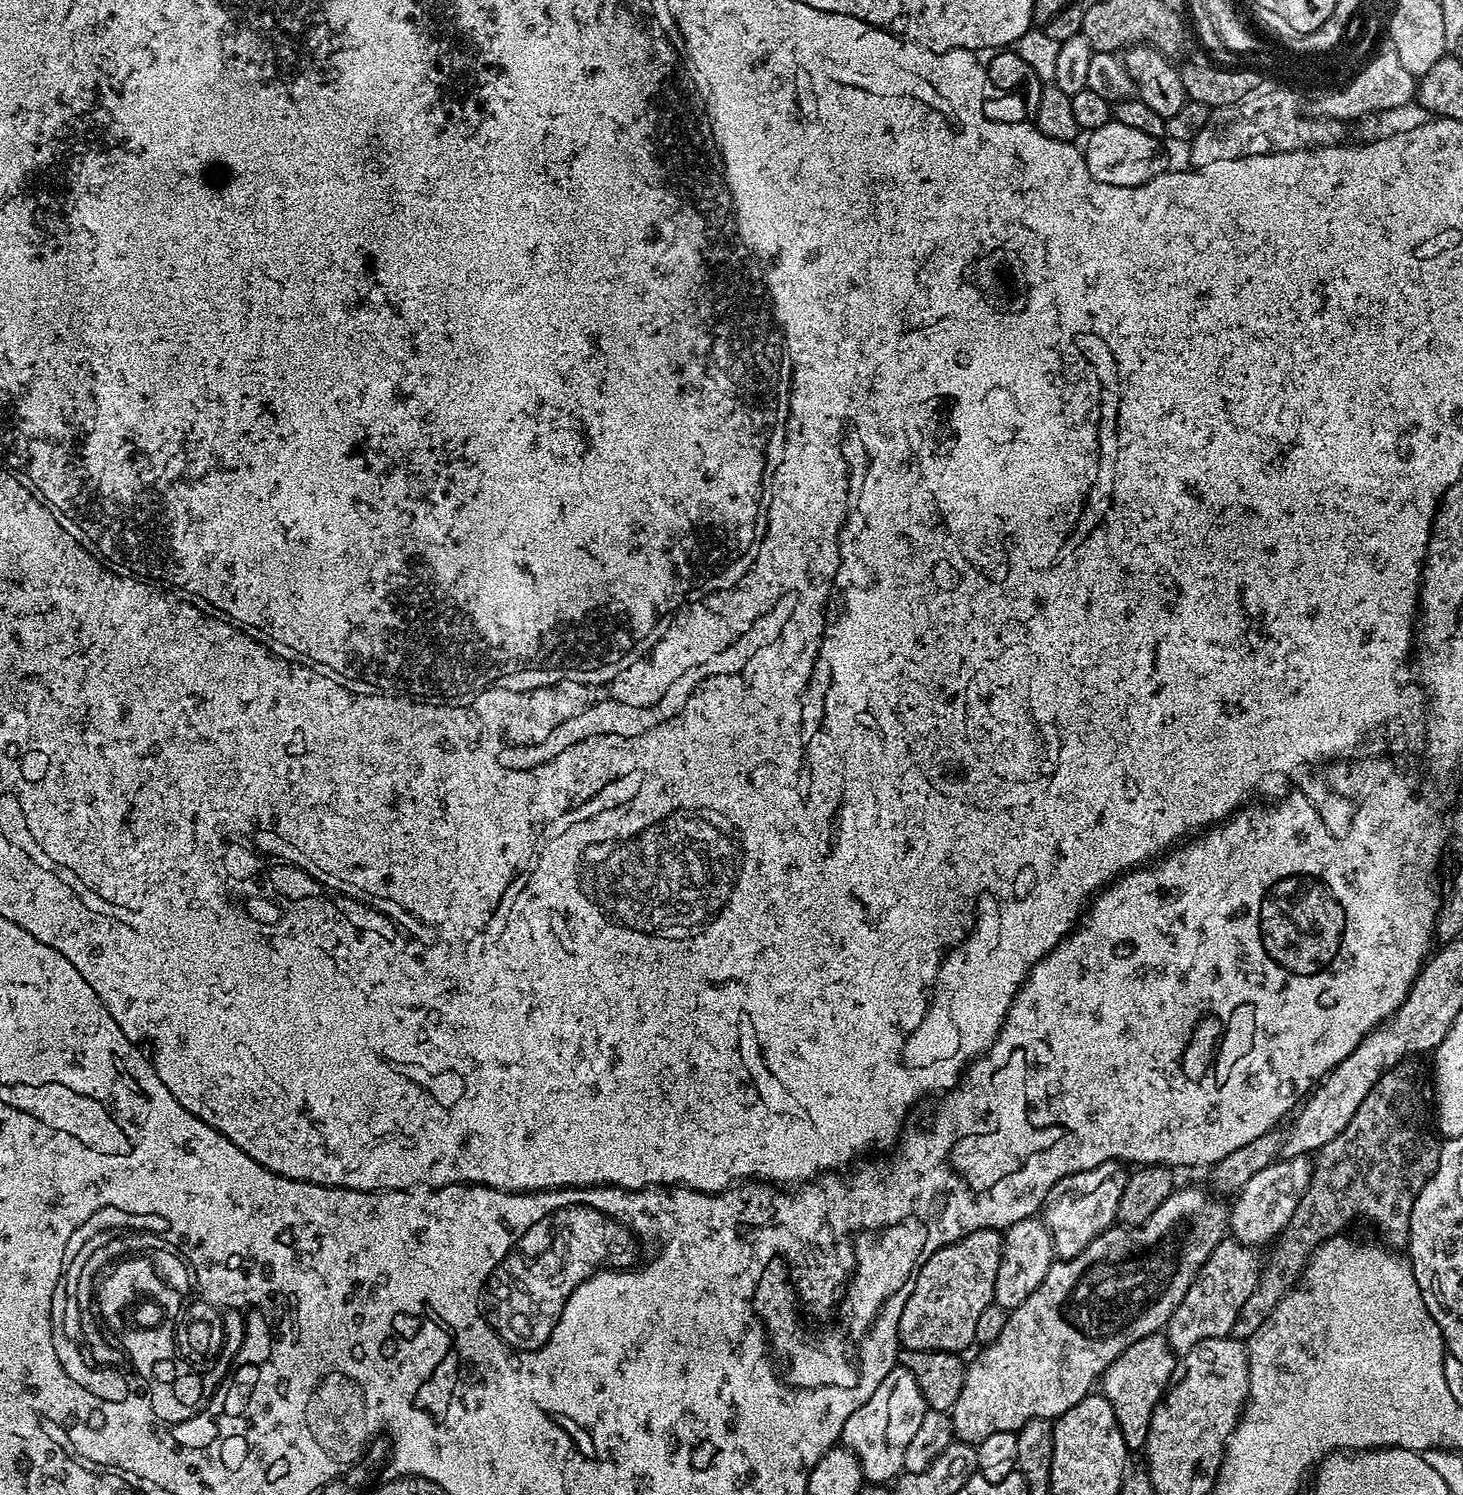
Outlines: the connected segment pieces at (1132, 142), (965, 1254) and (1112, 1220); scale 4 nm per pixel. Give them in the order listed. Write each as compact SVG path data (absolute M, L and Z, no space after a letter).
M1114 119L1104 126L1094 129L1087 135L1086 146L1083 145L1084 161L1090 176L1096 182L1110 186L1130 186L1136 188L1167 171L1167 158L1163 141L1142 130L1118 123Z
M987 1228L986 1230L978 1230L974 1234L963 1236L958 1242L948 1244L942 1250L938 1250L920 1267L920 1272L916 1275L916 1281L912 1287L910 1298L906 1298L906 1306L902 1306L902 1318L898 1322L900 1343L904 1348L909 1348L910 1350L934 1350L935 1352L954 1352L957 1354L964 1354L964 1351L966 1351L968 1347L973 1347L973 1345L976 1344L974 1330L978 1326L978 1314L982 1314L982 1310L986 1310L986 1306L990 1306L994 1302L994 1278L998 1278L998 1262L1002 1260L1003 1245L1003 1235L1001 1235L997 1229Z
M1117 1161L1102 1162L1102 1166L1094 1166L1085 1172L1075 1172L1066 1178L1062 1178L1050 1190L1048 1199L1045 1200L1042 1209L1044 1225L1050 1230L1050 1238L1054 1242L1054 1250L1061 1260L1074 1258L1074 1254L1082 1254L1098 1234L1113 1227L1117 1223L1118 1202L1122 1200L1122 1190L1126 1190L1130 1172L1127 1167L1121 1166Z

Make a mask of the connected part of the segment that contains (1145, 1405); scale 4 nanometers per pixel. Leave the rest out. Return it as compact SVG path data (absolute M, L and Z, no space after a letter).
M1158 1331L1146 1338L1138 1338L1134 1346L1126 1346L1126 1350L1122 1350L1122 1354L1118 1354L1118 1358L1114 1358L1114 1362L1110 1362L1104 1371L1102 1394L1110 1406L1114 1406L1114 1418L1118 1418L1118 1430L1122 1430L1129 1453L1136 1454L1143 1449L1150 1430L1150 1418L1172 1383L1177 1363L1177 1353L1168 1345L1167 1335Z

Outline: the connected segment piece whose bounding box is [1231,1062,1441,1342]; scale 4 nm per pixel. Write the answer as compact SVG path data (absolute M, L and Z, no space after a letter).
M1401 1062L1395 1064L1389 1072L1384 1072L1378 1082L1362 1098L1362 1106L1354 1113L1354 1118L1346 1125L1346 1130L1338 1134L1331 1142L1326 1142L1320 1151L1315 1153L1312 1160L1312 1177L1310 1186L1306 1186L1306 1194L1298 1202L1294 1216L1276 1237L1271 1245L1272 1253L1262 1268L1262 1278L1256 1283L1256 1288L1242 1302L1242 1310L1238 1310L1238 1318L1232 1327L1231 1339L1247 1342L1266 1322L1268 1312L1278 1306L1278 1302L1285 1296L1289 1288L1297 1283L1298 1277L1308 1263L1308 1257L1322 1243L1331 1236L1343 1233L1351 1220L1361 1216L1369 1220L1382 1235L1383 1239L1392 1246L1404 1246L1408 1242L1410 1230L1410 1210L1414 1210L1414 1198L1422 1190L1429 1178L1434 1174L1440 1157L1441 1141L1434 1131L1433 1121L1430 1119L1430 1100L1424 1097L1424 1080L1420 1077L1420 1068L1416 1062Z

